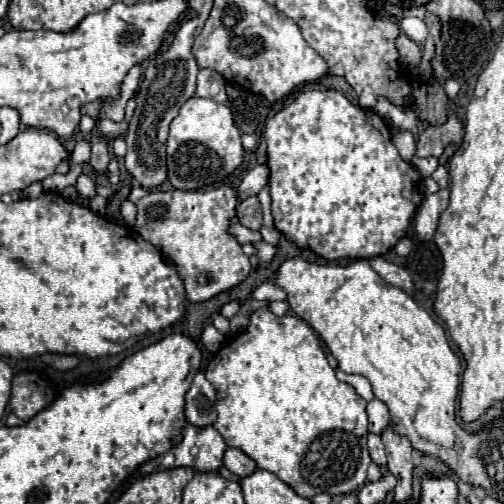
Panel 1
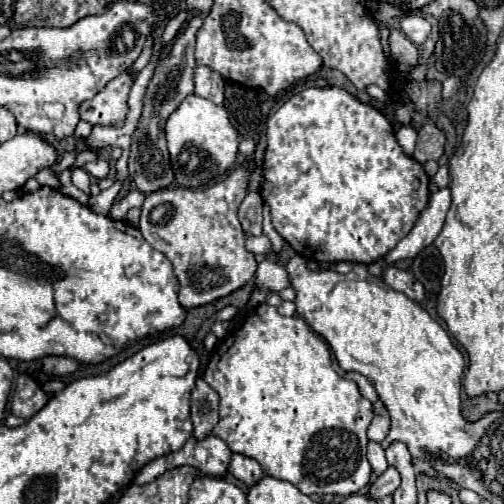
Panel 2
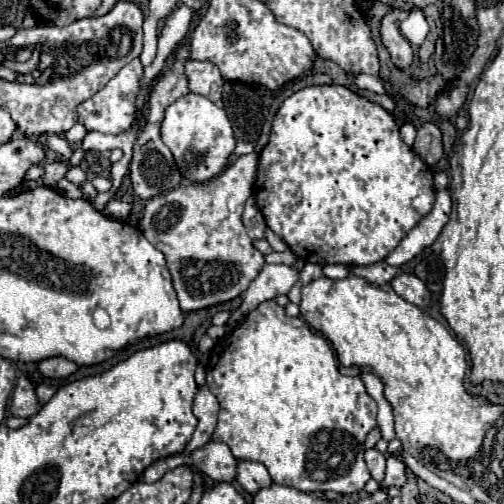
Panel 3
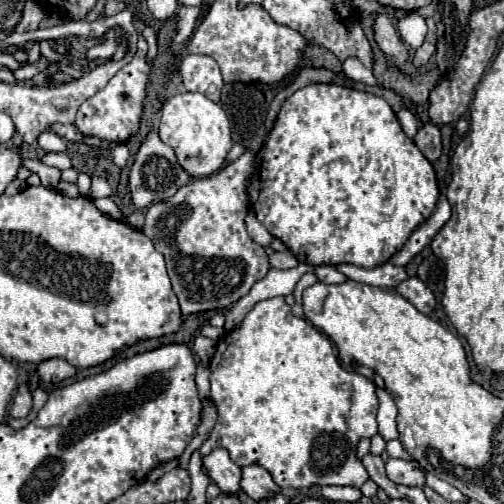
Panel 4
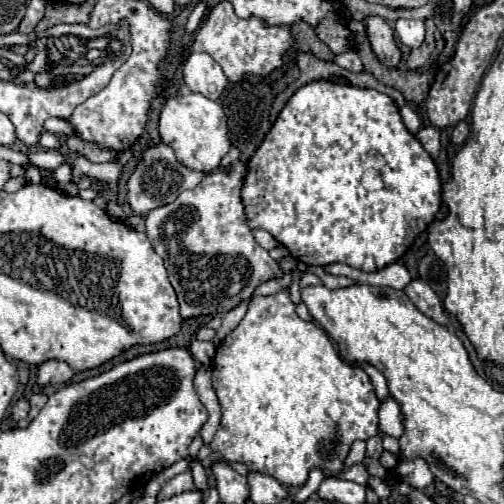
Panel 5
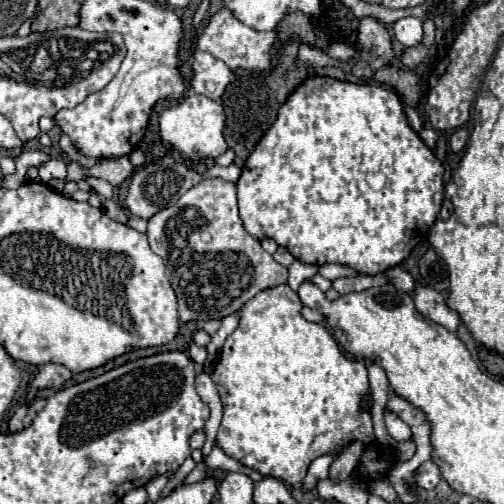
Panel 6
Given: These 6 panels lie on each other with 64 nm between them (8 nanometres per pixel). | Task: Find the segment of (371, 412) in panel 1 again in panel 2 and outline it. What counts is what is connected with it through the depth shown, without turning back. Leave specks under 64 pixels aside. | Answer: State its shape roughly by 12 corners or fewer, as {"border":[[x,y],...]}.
{"border":[[382,402],[374,404],[376,416],[368,428],[370,442],[382,442],[390,418]]}

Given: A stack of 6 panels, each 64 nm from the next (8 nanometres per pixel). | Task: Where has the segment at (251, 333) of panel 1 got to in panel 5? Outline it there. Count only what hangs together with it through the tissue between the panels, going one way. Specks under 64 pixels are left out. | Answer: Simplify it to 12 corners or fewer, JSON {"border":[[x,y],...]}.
{"border":[[254,296],[216,350],[222,422],[198,460],[304,486],[378,430],[368,374]]}

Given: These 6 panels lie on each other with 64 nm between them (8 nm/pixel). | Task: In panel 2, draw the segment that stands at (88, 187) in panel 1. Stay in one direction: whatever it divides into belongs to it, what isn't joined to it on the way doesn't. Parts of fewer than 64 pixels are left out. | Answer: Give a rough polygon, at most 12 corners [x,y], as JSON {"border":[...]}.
{"border":[[82,168],[72,170],[76,188],[88,194],[90,176]]}

